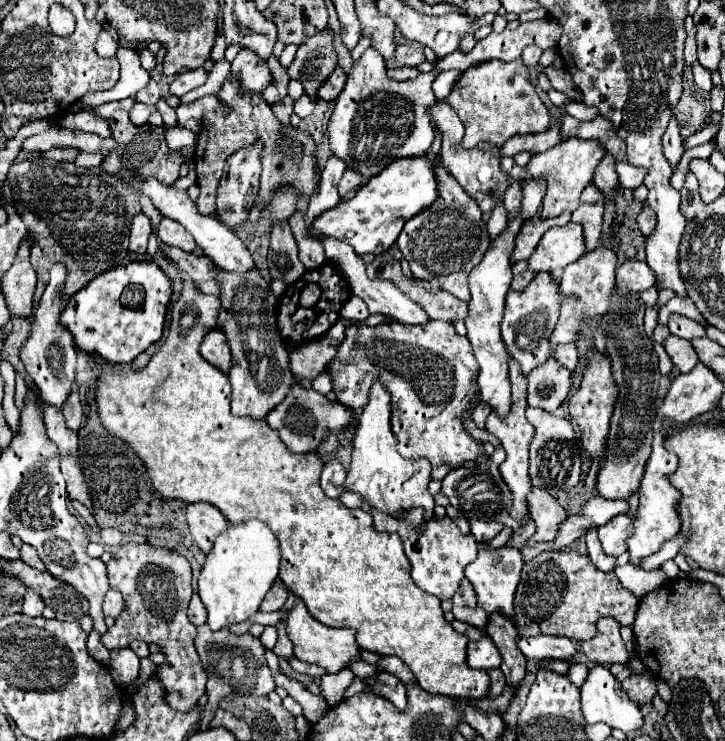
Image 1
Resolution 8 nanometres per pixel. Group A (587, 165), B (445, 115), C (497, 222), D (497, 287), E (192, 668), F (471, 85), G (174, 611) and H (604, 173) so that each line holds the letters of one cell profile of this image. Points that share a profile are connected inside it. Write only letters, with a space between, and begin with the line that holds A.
A
B
C
D
E G
F
H

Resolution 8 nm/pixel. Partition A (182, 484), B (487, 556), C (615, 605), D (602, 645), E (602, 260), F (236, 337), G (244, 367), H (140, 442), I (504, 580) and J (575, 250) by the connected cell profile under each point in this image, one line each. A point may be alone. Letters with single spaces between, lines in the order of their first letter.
A H
B I
C
D
E
F G
J

